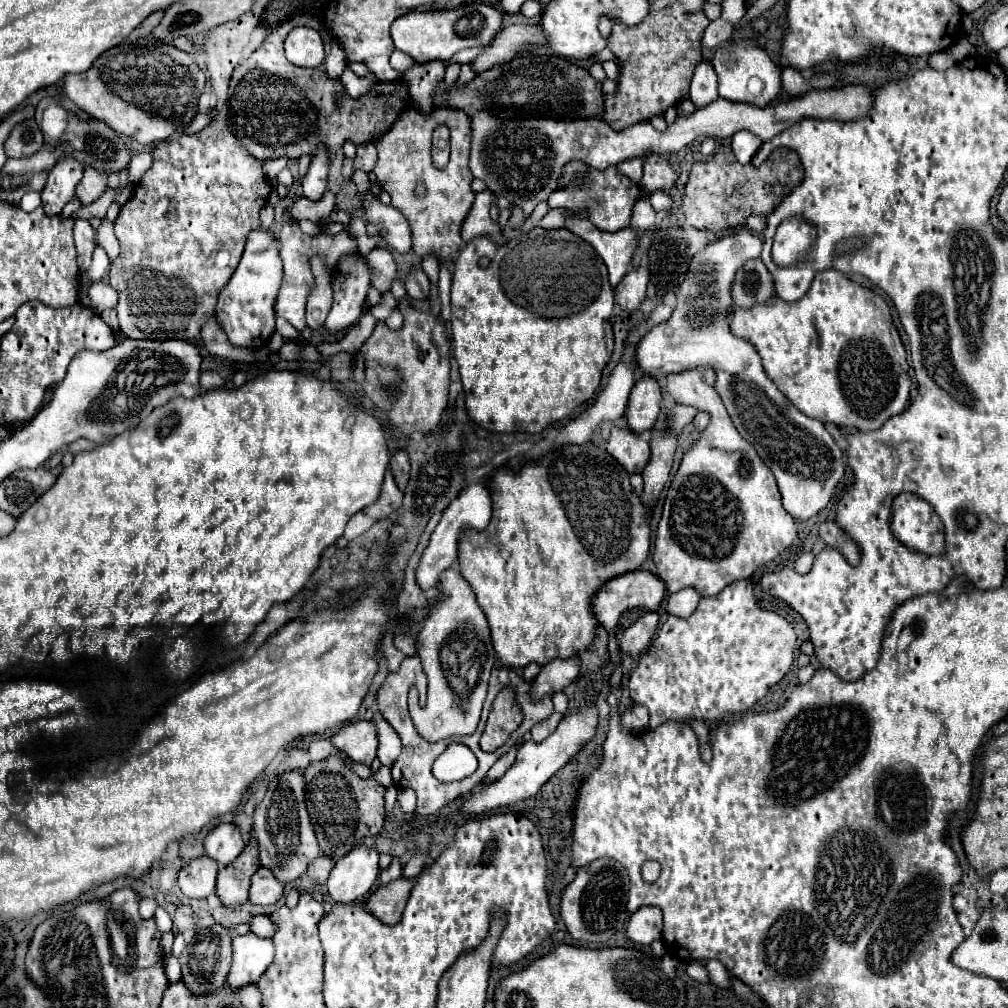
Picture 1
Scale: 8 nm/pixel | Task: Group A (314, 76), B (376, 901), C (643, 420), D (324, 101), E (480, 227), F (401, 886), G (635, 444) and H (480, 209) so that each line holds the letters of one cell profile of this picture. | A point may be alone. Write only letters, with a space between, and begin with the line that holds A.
A D
B F
C
E H
G

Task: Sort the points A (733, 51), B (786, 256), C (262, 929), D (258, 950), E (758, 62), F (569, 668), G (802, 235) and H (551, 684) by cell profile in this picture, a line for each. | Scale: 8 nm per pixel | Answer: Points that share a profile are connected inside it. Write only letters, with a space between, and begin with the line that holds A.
A E
B G
C
D
F H

